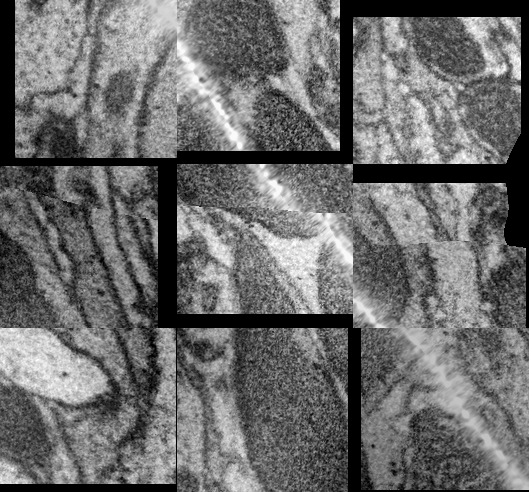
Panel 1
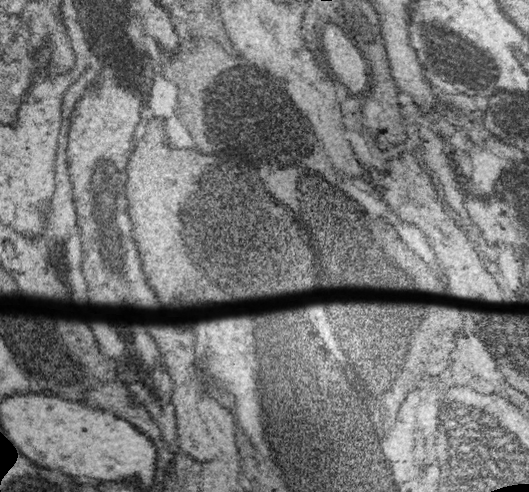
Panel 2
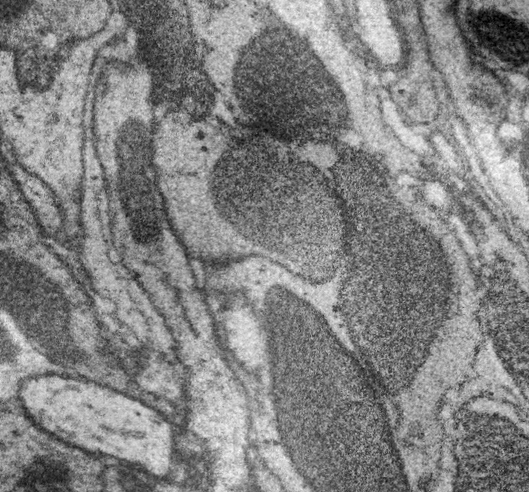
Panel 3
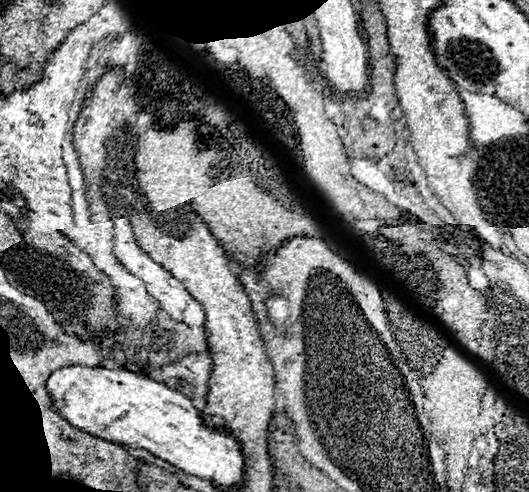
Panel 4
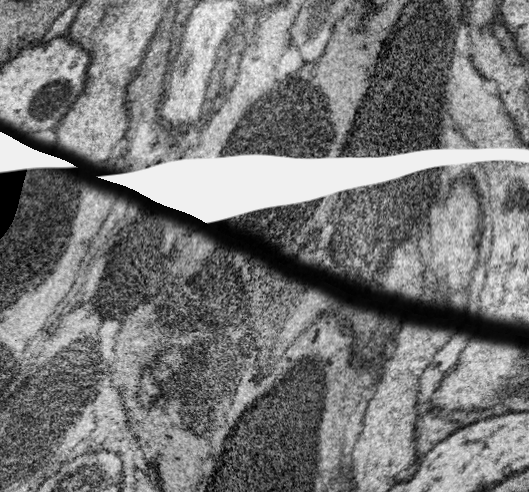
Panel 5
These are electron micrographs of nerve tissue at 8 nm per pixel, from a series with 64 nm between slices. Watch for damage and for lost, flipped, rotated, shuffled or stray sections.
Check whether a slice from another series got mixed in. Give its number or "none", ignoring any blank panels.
none

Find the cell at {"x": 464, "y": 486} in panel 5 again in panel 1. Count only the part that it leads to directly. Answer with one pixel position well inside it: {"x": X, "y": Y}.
{"x": 38, "y": 361}

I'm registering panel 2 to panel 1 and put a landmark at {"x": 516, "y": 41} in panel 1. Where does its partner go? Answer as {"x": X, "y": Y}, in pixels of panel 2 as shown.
{"x": 520, "y": 39}

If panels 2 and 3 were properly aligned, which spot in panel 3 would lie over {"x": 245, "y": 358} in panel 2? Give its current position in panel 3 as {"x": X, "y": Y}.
{"x": 262, "y": 353}

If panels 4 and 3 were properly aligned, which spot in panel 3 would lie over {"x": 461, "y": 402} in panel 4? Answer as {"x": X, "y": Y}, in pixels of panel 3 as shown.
{"x": 430, "y": 423}

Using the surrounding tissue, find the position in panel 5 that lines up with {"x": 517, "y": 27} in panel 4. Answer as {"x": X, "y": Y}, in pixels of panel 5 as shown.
{"x": 12, "y": 71}

